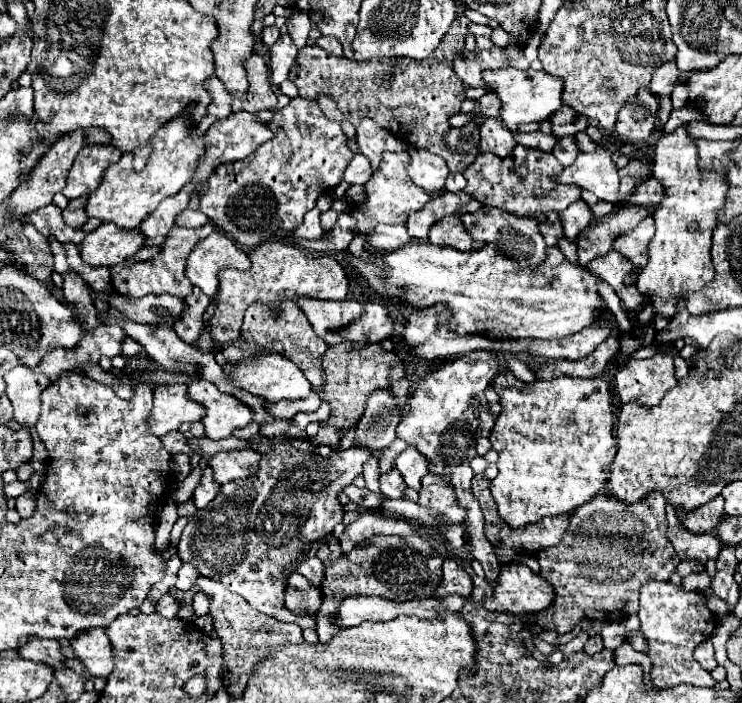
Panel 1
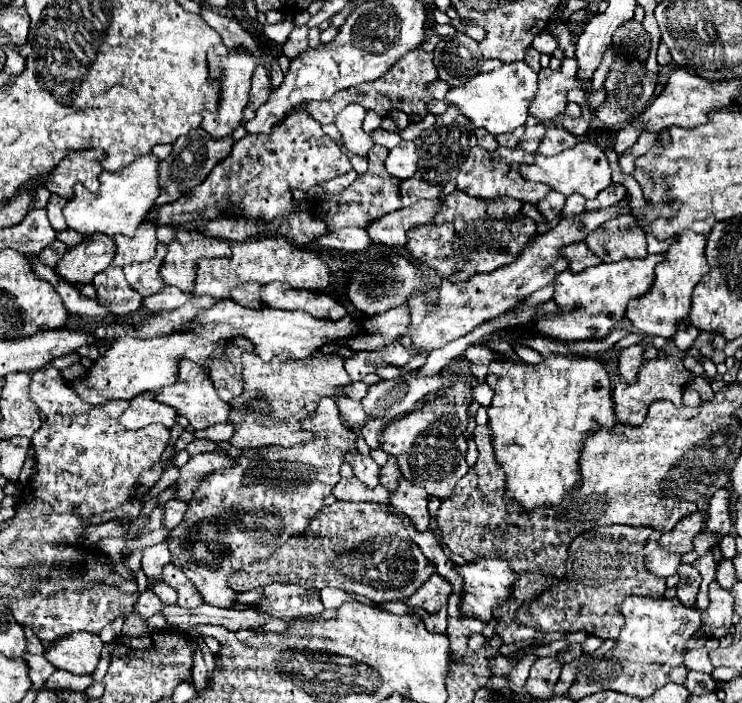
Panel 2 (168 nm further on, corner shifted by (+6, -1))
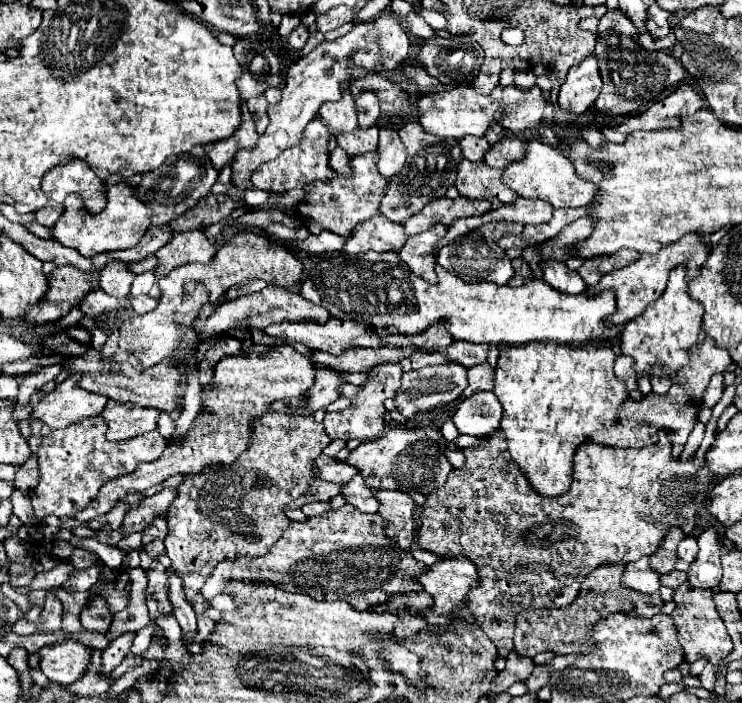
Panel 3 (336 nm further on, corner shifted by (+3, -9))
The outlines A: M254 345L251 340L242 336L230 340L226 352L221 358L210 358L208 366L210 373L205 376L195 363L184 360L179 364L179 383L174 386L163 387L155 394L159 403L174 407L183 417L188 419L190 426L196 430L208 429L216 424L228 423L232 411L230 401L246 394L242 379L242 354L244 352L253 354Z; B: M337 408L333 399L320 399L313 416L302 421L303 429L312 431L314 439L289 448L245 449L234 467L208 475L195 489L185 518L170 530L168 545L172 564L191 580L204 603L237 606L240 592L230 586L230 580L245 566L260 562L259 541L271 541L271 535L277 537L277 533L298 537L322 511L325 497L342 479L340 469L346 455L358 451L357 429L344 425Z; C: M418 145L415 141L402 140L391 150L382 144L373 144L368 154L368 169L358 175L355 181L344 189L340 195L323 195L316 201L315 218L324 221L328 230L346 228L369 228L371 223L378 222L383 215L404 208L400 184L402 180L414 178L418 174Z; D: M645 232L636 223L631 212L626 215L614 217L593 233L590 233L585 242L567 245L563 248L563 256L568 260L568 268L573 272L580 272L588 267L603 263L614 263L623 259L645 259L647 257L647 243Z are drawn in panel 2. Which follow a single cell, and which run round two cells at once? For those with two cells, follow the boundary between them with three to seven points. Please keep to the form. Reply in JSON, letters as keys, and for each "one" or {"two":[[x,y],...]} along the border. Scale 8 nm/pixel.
{"A":{"two":[[208,375],[215,393],[222,400],[229,402]]},"B":"one","C":{"two":[[389,150],[384,160],[384,167],[391,174],[402,179]]},"D":{"two":[[585,241],[593,251],[602,261]]}}

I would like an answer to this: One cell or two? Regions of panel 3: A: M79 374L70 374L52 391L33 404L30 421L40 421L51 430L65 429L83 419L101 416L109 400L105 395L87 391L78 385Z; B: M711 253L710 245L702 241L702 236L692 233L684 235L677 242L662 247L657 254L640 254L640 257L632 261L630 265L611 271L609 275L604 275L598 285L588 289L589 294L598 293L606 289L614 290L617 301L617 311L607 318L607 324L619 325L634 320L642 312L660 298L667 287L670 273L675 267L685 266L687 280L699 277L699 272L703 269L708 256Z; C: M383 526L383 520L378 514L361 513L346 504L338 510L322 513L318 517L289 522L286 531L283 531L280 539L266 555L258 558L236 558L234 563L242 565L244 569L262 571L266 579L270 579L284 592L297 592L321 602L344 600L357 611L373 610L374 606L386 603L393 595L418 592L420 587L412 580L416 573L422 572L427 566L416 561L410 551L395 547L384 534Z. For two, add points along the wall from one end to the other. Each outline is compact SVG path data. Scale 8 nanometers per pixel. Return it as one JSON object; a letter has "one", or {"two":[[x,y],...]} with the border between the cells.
{"A":"one","B":"one","C":"one"}

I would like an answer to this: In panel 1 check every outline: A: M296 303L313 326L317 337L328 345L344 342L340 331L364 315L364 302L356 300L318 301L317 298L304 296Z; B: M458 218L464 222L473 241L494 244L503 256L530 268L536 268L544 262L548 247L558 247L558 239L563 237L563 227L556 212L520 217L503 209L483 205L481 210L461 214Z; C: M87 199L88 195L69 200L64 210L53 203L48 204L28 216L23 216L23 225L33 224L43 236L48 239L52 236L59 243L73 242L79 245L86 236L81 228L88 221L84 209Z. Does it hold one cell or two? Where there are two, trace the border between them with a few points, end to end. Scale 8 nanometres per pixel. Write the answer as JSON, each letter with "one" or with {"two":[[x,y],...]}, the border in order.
{"A":"one","B":{"two":[[543,214],[543,219],[538,226],[547,247]]},"C":{"two":[[62,210],[61,217],[64,222],[73,228],[80,229]]}}

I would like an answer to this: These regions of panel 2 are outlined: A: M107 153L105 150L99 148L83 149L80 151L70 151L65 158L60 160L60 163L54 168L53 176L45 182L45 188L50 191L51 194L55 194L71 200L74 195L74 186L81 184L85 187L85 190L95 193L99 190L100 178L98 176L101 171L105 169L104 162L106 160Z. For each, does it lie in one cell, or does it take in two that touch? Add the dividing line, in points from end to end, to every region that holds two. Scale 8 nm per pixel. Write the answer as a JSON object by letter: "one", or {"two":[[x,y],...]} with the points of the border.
{"A":"one"}

